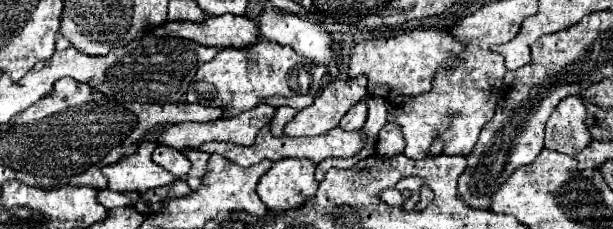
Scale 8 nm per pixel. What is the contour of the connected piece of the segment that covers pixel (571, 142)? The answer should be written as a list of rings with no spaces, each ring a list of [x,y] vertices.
[[[580,96],[564,98],[550,120],[546,122],[546,148],[558,150],[568,156],[576,156],[590,144],[588,128],[584,124],[586,108]]]

